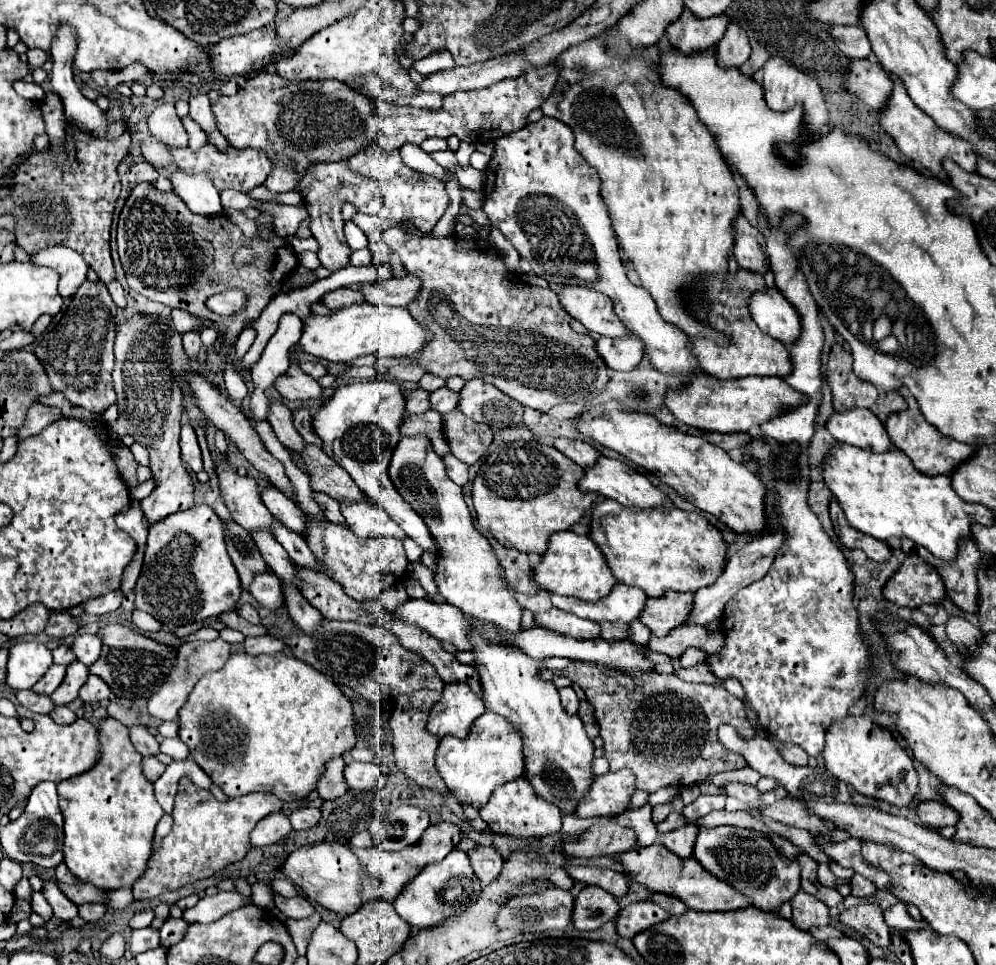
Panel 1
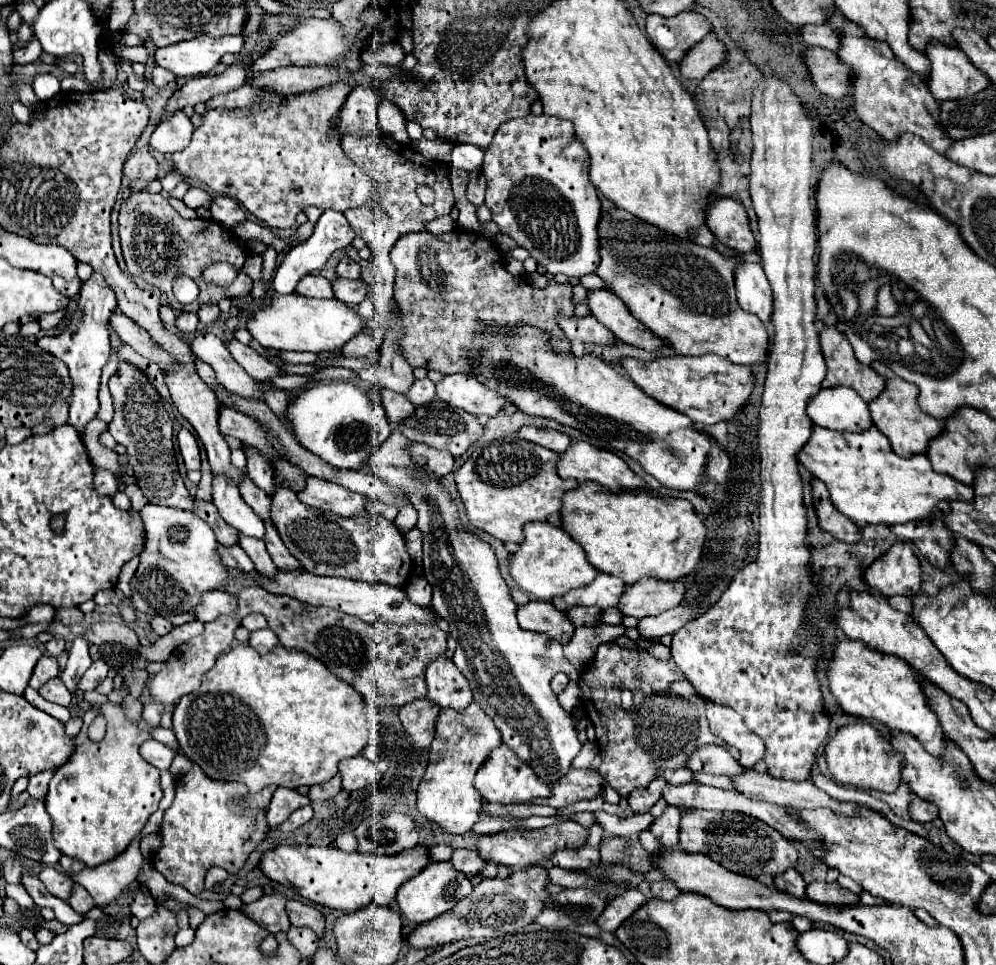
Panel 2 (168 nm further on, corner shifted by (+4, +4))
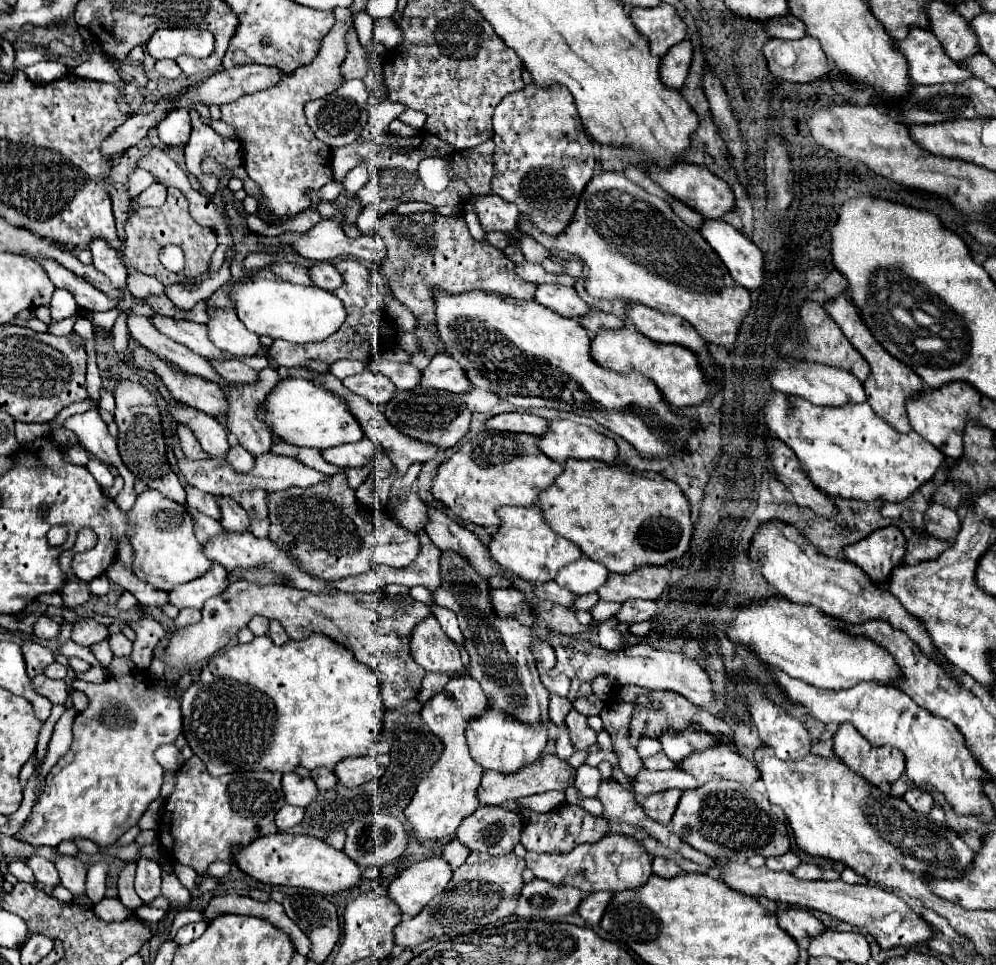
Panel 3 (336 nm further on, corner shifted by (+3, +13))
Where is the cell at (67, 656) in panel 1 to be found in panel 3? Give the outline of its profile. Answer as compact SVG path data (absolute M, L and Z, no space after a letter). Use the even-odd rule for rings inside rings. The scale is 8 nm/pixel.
M41 614L33 624L33 634L41 640L55 640L59 636L59 624L53 618Z

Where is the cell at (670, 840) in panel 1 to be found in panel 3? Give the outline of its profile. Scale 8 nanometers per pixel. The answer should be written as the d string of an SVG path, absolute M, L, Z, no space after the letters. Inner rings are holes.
M665 790L665 792L657 792L657 794L651 794L643 800L643 810L649 818L661 822L661 824L667 824L677 808L677 802L681 798L681 790Z

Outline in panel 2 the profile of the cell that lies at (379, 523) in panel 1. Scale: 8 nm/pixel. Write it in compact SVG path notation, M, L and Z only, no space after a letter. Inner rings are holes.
M308 477L308 487L298 493L300 501L322 509L336 513L338 517L356 517L360 511L368 507L366 495L356 495L354 491L348 491L346 487L340 487L338 483L324 481L318 477Z

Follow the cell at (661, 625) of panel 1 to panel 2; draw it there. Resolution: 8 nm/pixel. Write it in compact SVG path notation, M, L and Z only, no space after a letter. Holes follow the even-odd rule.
M640 579L628 585L624 599L620 599L620 611L624 615L636 617L656 617L676 605L686 597L686 587L680 581L660 581L660 579Z

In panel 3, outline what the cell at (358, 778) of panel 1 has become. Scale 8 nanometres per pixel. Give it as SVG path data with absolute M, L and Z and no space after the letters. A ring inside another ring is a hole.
M359 756L359 758L345 758L335 766L335 774L343 786L357 788L365 782L377 780L385 774L386 768L379 766L371 756Z

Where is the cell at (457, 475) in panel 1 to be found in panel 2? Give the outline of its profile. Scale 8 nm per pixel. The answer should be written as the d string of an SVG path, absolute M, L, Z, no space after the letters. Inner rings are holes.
M412 443L410 445L410 455L412 455L414 463L426 467L428 471L432 471L438 477L444 477L444 475L452 473L454 457L448 451L428 447L426 443Z

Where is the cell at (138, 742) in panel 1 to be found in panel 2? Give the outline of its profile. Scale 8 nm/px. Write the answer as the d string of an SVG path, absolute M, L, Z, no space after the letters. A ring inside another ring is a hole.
M148 739L148 741L144 741L144 743L140 745L140 755L142 755L148 763L152 763L154 767L158 767L158 769L168 769L170 763L172 763L172 759L174 759L174 755L176 755L176 751L172 751L170 747L166 747L164 743L160 743L160 741L156 741L156 739Z

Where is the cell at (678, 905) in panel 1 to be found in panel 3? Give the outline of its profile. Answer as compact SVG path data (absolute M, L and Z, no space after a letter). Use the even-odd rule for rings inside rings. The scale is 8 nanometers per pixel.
M655 856L655 858L653 858L653 874L663 876L663 878L673 878L673 876L679 874L679 866L677 866L675 860L671 860L671 858Z

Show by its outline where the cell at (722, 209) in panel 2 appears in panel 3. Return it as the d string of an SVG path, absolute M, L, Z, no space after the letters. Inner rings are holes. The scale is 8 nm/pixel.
M679 162L675 166L671 166L669 170L661 170L659 166L653 166L653 164L647 170L649 170L647 176L657 186L661 186L667 194L683 200L689 208L697 210L705 218L723 218L727 212L733 210L733 192L729 190L729 186L721 178L711 174L707 168L703 168L703 166Z

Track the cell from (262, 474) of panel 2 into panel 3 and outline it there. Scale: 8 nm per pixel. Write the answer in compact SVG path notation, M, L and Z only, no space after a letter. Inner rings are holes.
M265 368L259 372L259 378L251 384L233 384L229 390L225 390L225 396L227 396L227 404L229 404L229 410L227 410L227 428L229 432L233 432L237 438L239 438L239 444L245 446L253 456L259 456L259 454L265 454L269 448L271 448L271 442L273 442L273 436L271 432L267 430L267 426L263 426L259 420L257 420L257 410L261 406L261 402L265 400L267 392L279 382L279 374L271 368Z

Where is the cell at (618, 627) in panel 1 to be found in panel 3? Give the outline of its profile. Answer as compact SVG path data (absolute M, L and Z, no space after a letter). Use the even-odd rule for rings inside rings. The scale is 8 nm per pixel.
M545 582L545 584L539 584L535 590L535 596L541 598L541 600L551 600L555 604L561 604L561 606L567 606L571 608L575 596L569 594L569 590L561 590L561 586L557 586L555 582Z

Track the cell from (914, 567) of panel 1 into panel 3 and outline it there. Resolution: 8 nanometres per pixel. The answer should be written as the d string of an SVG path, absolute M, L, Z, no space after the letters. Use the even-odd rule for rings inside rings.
M885 526L875 530L867 538L845 546L847 560L857 564L877 584L887 582L889 570L899 566L905 556L905 536L897 526Z

